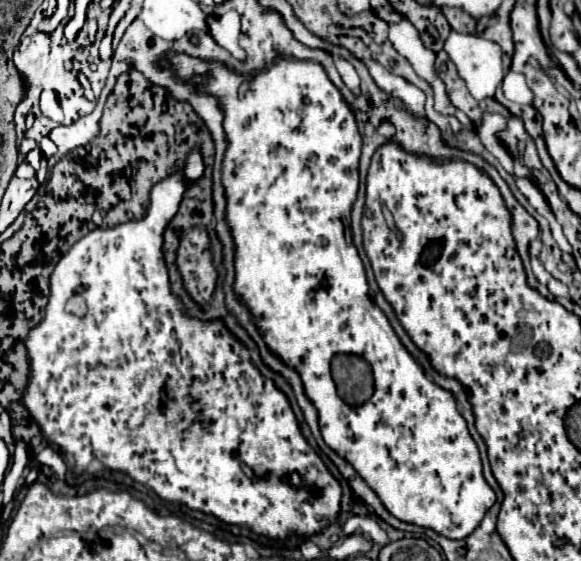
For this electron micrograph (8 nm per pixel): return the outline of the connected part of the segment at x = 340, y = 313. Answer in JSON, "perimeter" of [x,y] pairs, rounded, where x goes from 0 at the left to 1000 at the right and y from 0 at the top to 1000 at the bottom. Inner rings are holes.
{"perimeter":[[[289,96],[289,103],[296,107],[299,121],[306,125],[306,132],[313,139],[324,139],[337,128],[361,128],[361,146],[348,157],[358,160],[361,168],[368,168],[382,193],[386,193],[386,232],[389,232],[389,246],[392,246],[392,267],[386,278],[386,292],[382,292],[382,324],[389,335],[389,353],[392,353],[392,399],[399,406],[399,421],[406,431],[406,503],[403,503],[403,517],[413,528],[413,535],[430,545],[441,581],[448,585],[448,595],[454,599],[461,620],[468,620],[468,627],[475,627],[485,642],[496,642],[520,670],[523,677],[523,695],[527,706],[537,713],[537,720],[544,720],[547,742],[551,742],[551,770],[558,788],[585,813],[592,813],[592,820],[599,820],[613,841],[620,841],[620,848],[627,852],[627,859],[654,884],[657,898],[664,902],[664,909],[682,920],[692,930],[702,934],[716,934],[726,941],[740,941],[747,948],[754,948],[757,955],[768,955],[775,963],[799,963],[806,959],[823,934],[830,930],[833,916],[847,906],[847,898],[854,895],[854,881],[850,873],[840,866],[840,859],[830,848],[830,827],[826,827],[826,809],[823,809],[823,795],[812,784],[799,745],[792,742],[788,727],[785,727],[785,713],[778,713],[778,706],[771,706],[771,699],[764,699],[761,692],[750,692],[750,684],[744,684],[730,660],[716,649],[716,642],[706,635],[706,627],[692,617],[692,610],[685,606],[682,592],[675,588],[668,567],[661,563],[661,556],[647,545],[647,538],[633,528],[633,499],[630,499],[630,485],[623,474],[623,463],[616,456],[616,446],[609,442],[609,435],[602,435],[602,414],[599,414],[599,396],[602,396],[602,371],[613,357],[616,346],[616,285],[620,285],[620,264],[623,264],[623,246],[616,239],[616,225],[609,214],[609,203],[602,200],[602,193],[596,189],[592,175],[585,171],[582,157],[568,146],[568,139],[561,135],[561,128],[554,125],[551,114],[544,111],[520,111],[520,107],[496,107],[496,103],[482,103],[475,107],[475,114],[451,128],[441,132],[434,139],[420,139],[410,135],[403,128],[396,128],[389,118],[382,114],[351,114],[337,103],[317,100],[317,96]],[[575,631],[616,631],[623,638],[630,638],[640,652],[644,663],[644,688],[647,699],[644,706],[623,720],[623,724],[599,724],[589,717],[589,709],[578,702],[578,688],[568,674],[568,638]]]}

